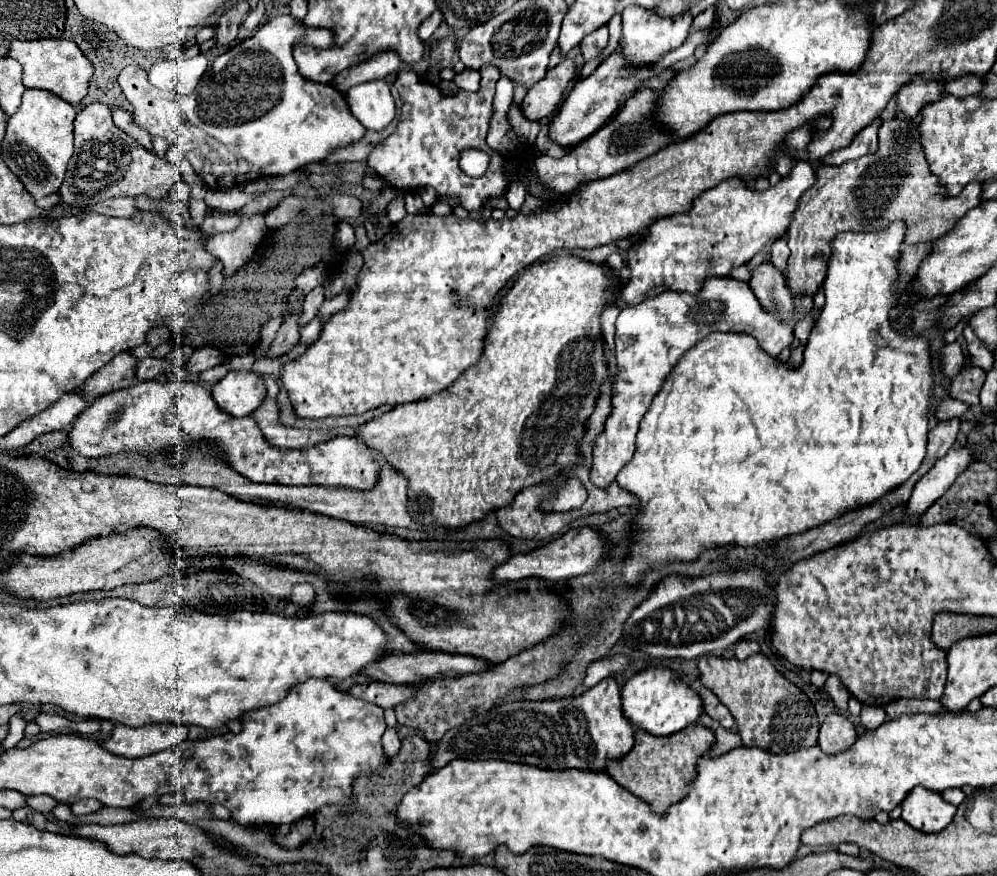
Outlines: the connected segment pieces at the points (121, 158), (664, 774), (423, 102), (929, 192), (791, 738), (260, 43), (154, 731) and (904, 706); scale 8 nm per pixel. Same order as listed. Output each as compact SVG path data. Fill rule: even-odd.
M89 104L75 118L75 152L67 164L65 180L59 188L61 202L85 208L113 196L147 194L165 198L169 188L179 180L177 168L155 152L145 150L135 138L113 124L111 108L105 104Z
M691 724L671 736L653 736L645 730L635 732L635 746L617 760L607 760L607 774L627 788L631 794L645 800L655 814L663 814L673 802L681 800L695 778L695 764L703 752L715 742L709 728Z
M487 64L479 72L481 88L477 92L457 92L455 96L445 96L435 84L417 76L409 66L401 68L395 80L395 88L403 100L401 118L397 130L369 154L369 168L373 168L389 186L401 192L415 192L431 186L443 198L459 198L461 206L469 212L483 212L491 200L503 198L511 184L511 178L503 168L509 158L491 150L485 142L491 128L495 84L501 78L501 70ZM469 148L489 154L489 168L483 176L473 178L459 168L461 152Z
M903 118L903 124L899 126L887 124L887 122L881 126L879 146L875 154L849 160L841 166L821 166L817 174L819 174L819 182L815 182L815 186L809 190L807 196L803 196L803 200L799 202L793 214L791 226L787 230L791 256L789 256L789 268L785 276L793 294L815 294L819 290L829 268L833 238L841 232L877 232L877 230L885 230L895 220L905 220L911 226L909 230L911 244L929 242L951 232L951 228L955 228L955 224L981 202L981 182L967 184L959 196L945 194L945 186L941 186L941 182L929 170L923 144L921 144L919 124L909 118Z
M753 654L745 662L737 658L703 656L697 668L701 684L713 690L731 710L745 746L759 746L767 752L791 752L799 748L799 742L807 746L817 744L819 722L813 704L803 690L775 670L765 654Z
M275 16L251 38L219 54L211 68L201 76L197 88L175 100L179 114L183 114L183 122L187 122L187 130L183 130L183 154L211 190L219 190L221 186L233 188L239 186L237 182L243 184L261 176L291 174L307 164L325 162L337 148L347 148L365 136L367 130L351 114L343 92L333 84L301 76L293 60L295 44L309 44L319 50L333 48L335 32L323 26L305 26L293 16Z
M147 724L141 728L127 728L127 726L115 726L111 738L101 744L105 750L125 756L125 758L139 758L149 756L167 748L173 748L187 740L187 726L183 724Z
M895 700L885 706L885 712L889 720L897 716L913 716L921 712L937 714L937 712L943 712L943 704L935 700Z

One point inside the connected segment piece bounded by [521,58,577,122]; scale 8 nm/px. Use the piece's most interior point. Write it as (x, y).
(542, 100)

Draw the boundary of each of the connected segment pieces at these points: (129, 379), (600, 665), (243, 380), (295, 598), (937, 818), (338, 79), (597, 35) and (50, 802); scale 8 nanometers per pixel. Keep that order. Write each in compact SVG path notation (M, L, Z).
M125 350L119 356L115 356L111 362L107 362L107 366L99 370L99 374L93 374L87 382L83 382L79 390L83 390L87 398L93 400L113 390L129 388L133 382L137 382L135 368L137 368L137 358L129 350Z
M619 654L619 656L613 656L613 658L603 658L603 660L597 660L597 662L591 662L585 670L585 676L583 676L583 686L595 686L597 682L601 682L603 678L607 678L609 674L613 672L621 672L625 666L627 666L627 656Z
M229 372L213 386L211 394L219 410L231 416L249 416L263 402L265 384L255 372Z
M295 584L291 590L291 602L299 604L299 606L307 606L315 600L315 592L309 584Z
M923 788L911 790L911 794L907 794L907 798L903 800L901 808L903 808L901 818L909 826L927 834L941 832L951 824L955 816L955 806L943 802L941 794Z
M381 50L377 54L373 54L369 60L343 70L343 74L335 76L335 86L339 86L339 90L347 92L351 86L357 86L361 82L367 80L375 80L375 78L385 78L389 74L395 74L401 68L401 56L395 50Z
M601 26L595 32L591 32L589 36L585 36L581 42L581 52L583 52L585 60L593 60L595 56L599 56L605 50L607 42L609 42L609 28L607 26Z
M27 796L27 804L33 808L33 810L39 810L39 812L49 812L57 802L49 796Z

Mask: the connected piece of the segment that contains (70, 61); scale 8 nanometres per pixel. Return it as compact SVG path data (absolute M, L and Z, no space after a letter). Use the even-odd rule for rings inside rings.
M47 38L47 40L31 40L31 42L15 40L15 42L11 42L9 56L15 58L17 62L21 62L23 84L27 88L49 90L49 92L57 94L59 98L65 98L75 108L81 106L81 100L89 92L93 66L71 40L63 40L63 38L59 38L59 40L57 38Z

